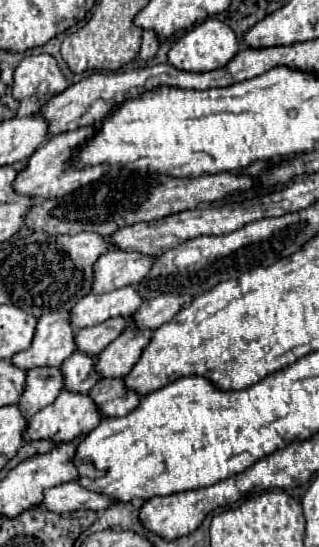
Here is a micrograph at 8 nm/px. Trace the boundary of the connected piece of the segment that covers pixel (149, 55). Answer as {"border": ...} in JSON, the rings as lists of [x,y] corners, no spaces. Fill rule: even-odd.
{"border":[[[147,29],[143,31],[143,43],[141,43],[141,51],[139,51],[139,57],[141,59],[153,59],[155,53],[159,49],[159,37],[155,31]]]}

